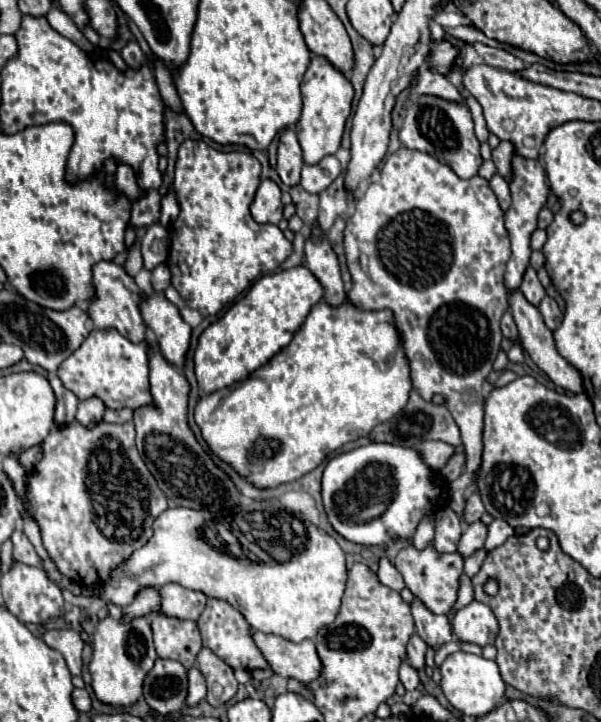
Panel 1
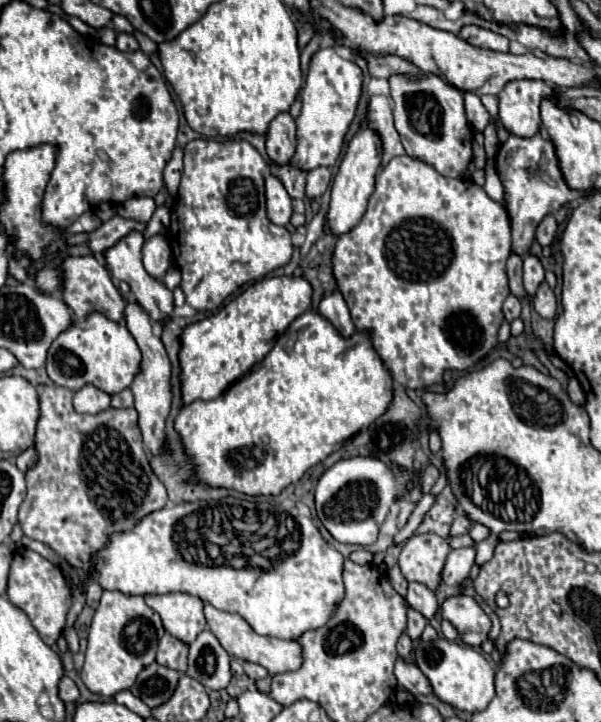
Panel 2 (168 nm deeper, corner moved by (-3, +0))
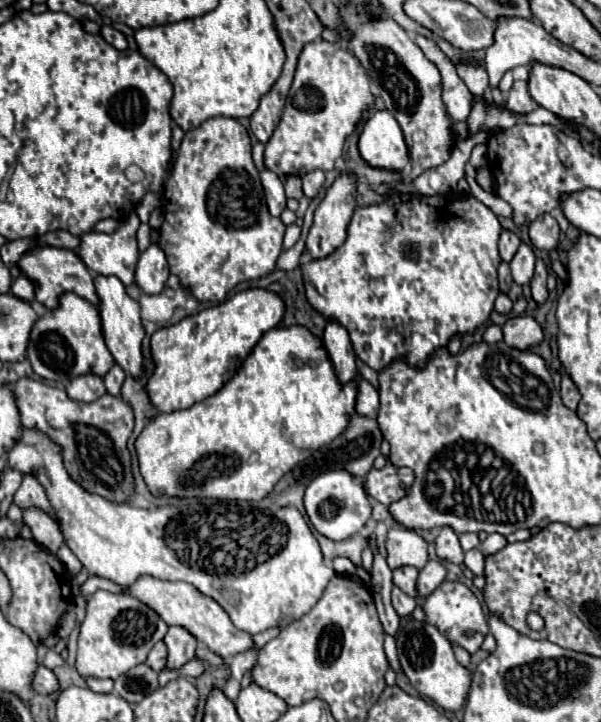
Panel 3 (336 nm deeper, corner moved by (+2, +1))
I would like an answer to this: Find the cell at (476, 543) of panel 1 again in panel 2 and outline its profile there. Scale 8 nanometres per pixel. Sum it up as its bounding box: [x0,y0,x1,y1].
[442,548,474,586]

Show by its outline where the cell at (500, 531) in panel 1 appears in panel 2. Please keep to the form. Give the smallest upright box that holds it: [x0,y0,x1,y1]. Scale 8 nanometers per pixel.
[476,534,498,566]

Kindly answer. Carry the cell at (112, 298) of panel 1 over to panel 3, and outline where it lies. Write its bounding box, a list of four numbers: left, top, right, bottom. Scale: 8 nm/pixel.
[19,247,99,309]

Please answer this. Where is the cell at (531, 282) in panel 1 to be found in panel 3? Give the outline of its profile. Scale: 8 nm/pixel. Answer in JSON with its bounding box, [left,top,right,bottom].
[511,243,535,285]

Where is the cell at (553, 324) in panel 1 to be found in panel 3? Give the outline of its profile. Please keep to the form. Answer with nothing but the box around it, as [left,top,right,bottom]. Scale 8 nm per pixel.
[531,261,547,305]

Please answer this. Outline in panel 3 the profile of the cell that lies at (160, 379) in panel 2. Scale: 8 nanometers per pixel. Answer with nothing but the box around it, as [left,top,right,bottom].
[95,277,145,379]

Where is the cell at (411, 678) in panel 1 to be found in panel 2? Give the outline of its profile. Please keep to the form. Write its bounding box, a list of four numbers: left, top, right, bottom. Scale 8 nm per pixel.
[396,632,412,660]

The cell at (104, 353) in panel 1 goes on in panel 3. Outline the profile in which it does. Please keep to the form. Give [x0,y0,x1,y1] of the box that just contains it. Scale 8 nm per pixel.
[27,293,115,381]

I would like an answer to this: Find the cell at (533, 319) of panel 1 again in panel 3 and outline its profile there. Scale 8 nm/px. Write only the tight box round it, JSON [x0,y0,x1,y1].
[499,231,521,263]

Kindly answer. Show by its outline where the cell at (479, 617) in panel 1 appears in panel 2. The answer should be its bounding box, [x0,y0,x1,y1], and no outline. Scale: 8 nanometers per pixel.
[440,594,492,648]

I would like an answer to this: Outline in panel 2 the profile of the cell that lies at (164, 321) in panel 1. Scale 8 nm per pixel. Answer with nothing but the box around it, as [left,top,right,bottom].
[104,230,174,324]

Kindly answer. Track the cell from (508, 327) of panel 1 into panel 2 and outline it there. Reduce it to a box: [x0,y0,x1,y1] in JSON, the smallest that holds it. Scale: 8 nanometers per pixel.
[504,294,520,322]

